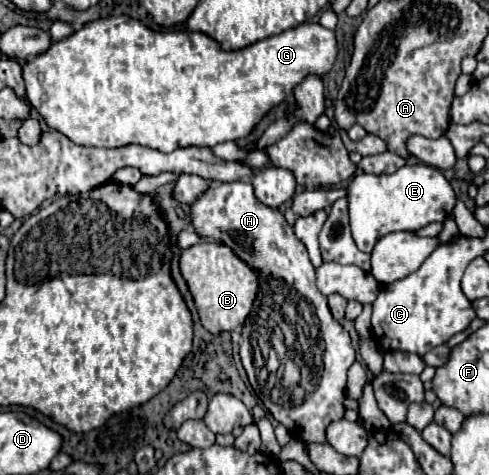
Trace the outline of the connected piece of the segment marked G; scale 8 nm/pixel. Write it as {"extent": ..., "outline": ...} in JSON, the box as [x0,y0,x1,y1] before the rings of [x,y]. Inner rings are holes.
{"extent":[24,16,338,152],"outline":[[[110,16],[104,20],[94,20],[88,22],[84,28],[80,28],[78,32],[74,32],[70,38],[64,38],[56,44],[50,46],[50,50],[46,54],[40,54],[32,60],[28,60],[24,64],[24,82],[26,82],[26,98],[30,100],[30,104],[34,106],[34,110],[46,120],[46,124],[52,130],[62,132],[64,136],[68,136],[74,144],[78,146],[96,146],[96,148],[120,148],[126,144],[140,144],[140,146],[148,146],[148,148],[156,148],[160,152],[172,152],[176,148],[184,148],[184,146],[216,146],[220,142],[228,142],[228,140],[238,140],[248,136],[256,124],[278,104],[284,102],[284,98],[294,90],[296,84],[300,84],[308,74],[324,78],[338,56],[338,46],[336,46],[336,34],[334,30],[328,30],[324,26],[320,26],[318,22],[302,22],[282,34],[264,38],[252,46],[246,46],[242,50],[232,50],[226,52],[220,48],[220,44],[210,38],[208,34],[202,32],[184,32],[184,30],[170,30],[170,32],[156,32],[150,30],[148,26],[144,26],[140,20],[134,20],[130,16]]]}

